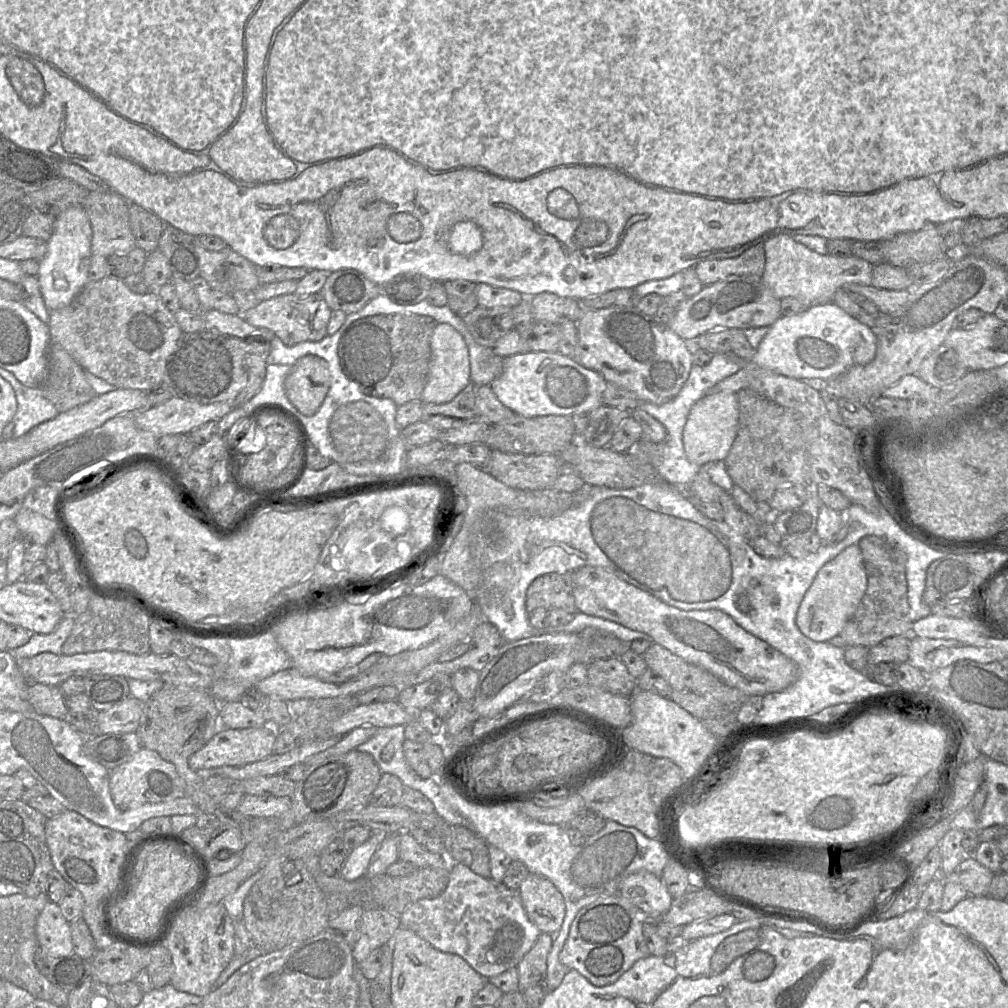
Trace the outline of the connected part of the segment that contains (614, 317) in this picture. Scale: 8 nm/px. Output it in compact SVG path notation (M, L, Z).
M637 307L585 309L577 328L579 364L598 372L608 383L634 393L641 402L669 402L689 377L693 366L690 343Z

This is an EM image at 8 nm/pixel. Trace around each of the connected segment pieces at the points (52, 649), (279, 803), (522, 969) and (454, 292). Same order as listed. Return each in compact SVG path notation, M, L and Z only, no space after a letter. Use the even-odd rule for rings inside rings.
M65 614L53 632L49 634L34 633L28 643L18 647L13 654L17 659L31 658L44 652L61 655L62 646L70 636L74 623L75 616Z
M246 794L241 799L237 811L252 818L280 816L289 811L292 802L289 797L264 797Z
M541 933L532 948L524 955L518 968L519 991L546 979L547 956L553 944L550 933Z
M468 280L443 282L448 296L449 308L458 316L464 317L478 306L478 284Z

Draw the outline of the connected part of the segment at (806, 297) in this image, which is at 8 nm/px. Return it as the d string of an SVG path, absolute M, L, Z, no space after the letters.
M787 234L775 235L764 241L762 246L765 251L762 280L780 300L794 297L804 304L826 304L832 302L835 292L847 284L871 285L873 265L862 258L819 254Z

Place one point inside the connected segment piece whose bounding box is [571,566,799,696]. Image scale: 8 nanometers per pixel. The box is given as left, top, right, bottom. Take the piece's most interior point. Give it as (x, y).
(711, 639)

